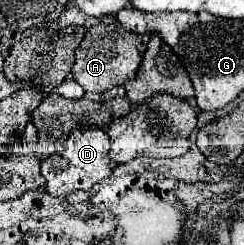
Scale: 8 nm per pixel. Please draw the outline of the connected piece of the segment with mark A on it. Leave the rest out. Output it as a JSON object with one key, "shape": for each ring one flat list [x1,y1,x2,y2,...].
{"shape":[[111,20,101,22,85,34,85,40,75,50,75,64,71,72,87,92,107,92,135,78,147,42,149,34,133,34,125,28,119,28,119,24,113,24]]}

